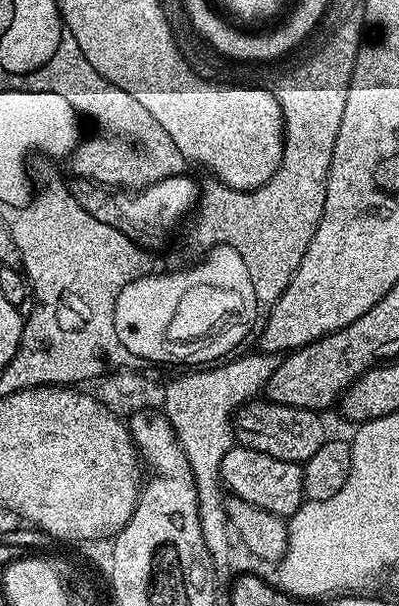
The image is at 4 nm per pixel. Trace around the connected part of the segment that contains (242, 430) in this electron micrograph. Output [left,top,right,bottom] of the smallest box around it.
[233,401,328,464]

